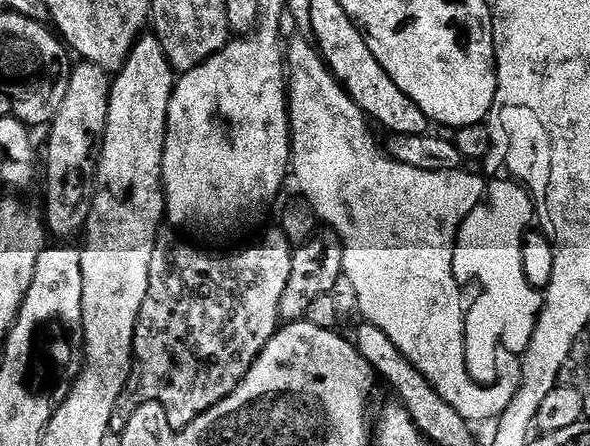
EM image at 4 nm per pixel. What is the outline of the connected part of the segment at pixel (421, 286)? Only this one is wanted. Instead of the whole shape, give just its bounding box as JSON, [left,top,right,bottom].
[285,35,513,423]

